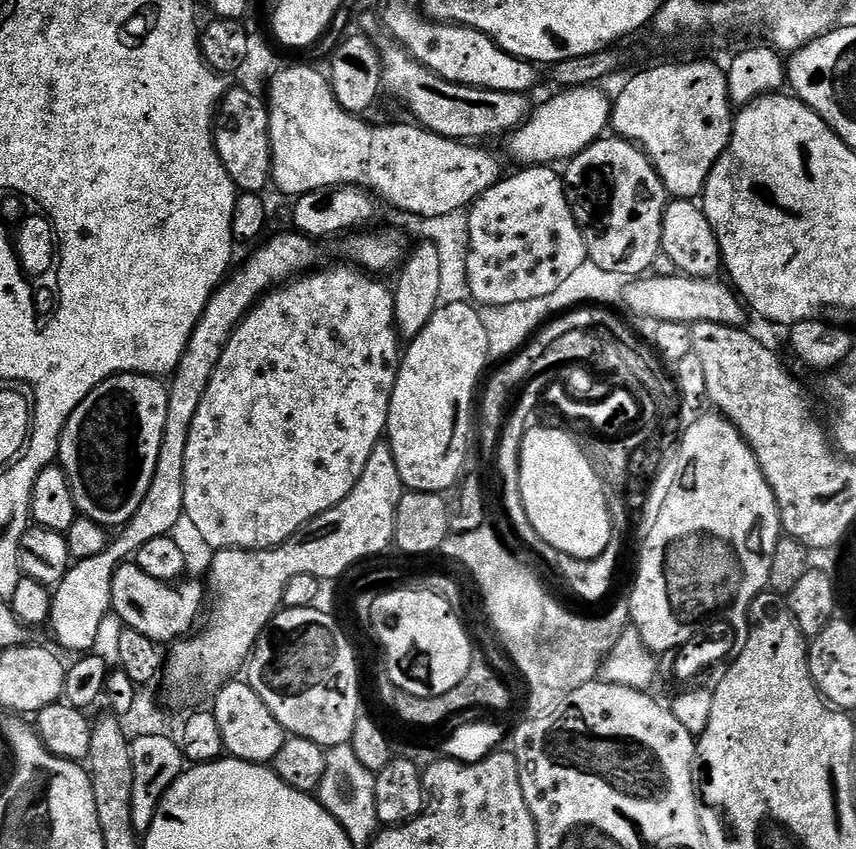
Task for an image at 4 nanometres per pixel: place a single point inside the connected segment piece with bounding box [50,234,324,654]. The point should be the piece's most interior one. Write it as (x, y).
(80, 603)

